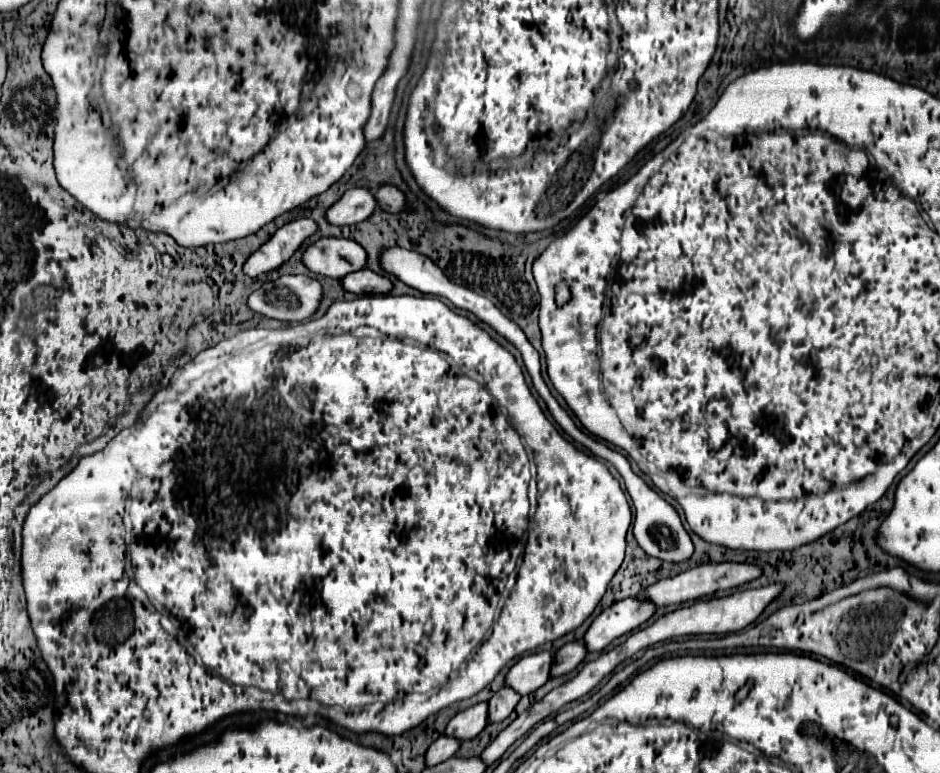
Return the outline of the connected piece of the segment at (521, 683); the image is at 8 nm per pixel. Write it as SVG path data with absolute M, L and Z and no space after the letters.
M537 652L521 658L507 674L507 686L511 686L521 696L535 692L541 688L551 674L553 654L551 652Z

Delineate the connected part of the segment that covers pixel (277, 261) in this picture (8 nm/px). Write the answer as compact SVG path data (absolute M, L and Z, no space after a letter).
M297 218L285 224L257 252L249 256L243 268L245 274L257 278L281 268L299 250L299 246L317 232L317 228L317 222L311 218Z

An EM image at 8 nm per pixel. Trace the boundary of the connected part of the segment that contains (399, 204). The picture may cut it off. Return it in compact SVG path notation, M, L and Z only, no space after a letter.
M391 184L381 186L375 196L377 196L379 206L385 212L403 212L403 210L407 210L407 198L405 198L405 194L399 188L391 186Z

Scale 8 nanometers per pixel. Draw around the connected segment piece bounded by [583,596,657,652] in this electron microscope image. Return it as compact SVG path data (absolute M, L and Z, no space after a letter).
M631 596L613 604L611 608L603 610L587 630L583 638L587 650L601 652L615 638L629 634L645 624L655 614L655 610L657 606L653 602L639 596Z

